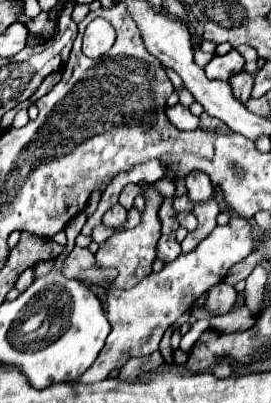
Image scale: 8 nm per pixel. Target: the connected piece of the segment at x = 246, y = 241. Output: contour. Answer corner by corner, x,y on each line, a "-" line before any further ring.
231,215
231,221
225,227
215,227
191,253
183,253
175,261
165,263
159,273
147,275
131,289
109,287
105,299
105,317
111,323
111,333
103,351
99,353
99,359
95,359
95,363
79,377
77,383
99,383
107,379
115,367
121,369
129,357
145,357
157,351
165,329
187,313
199,295
207,291
207,287
223,281
229,267
237,261
243,261
253,251
253,245
255,239
251,221

